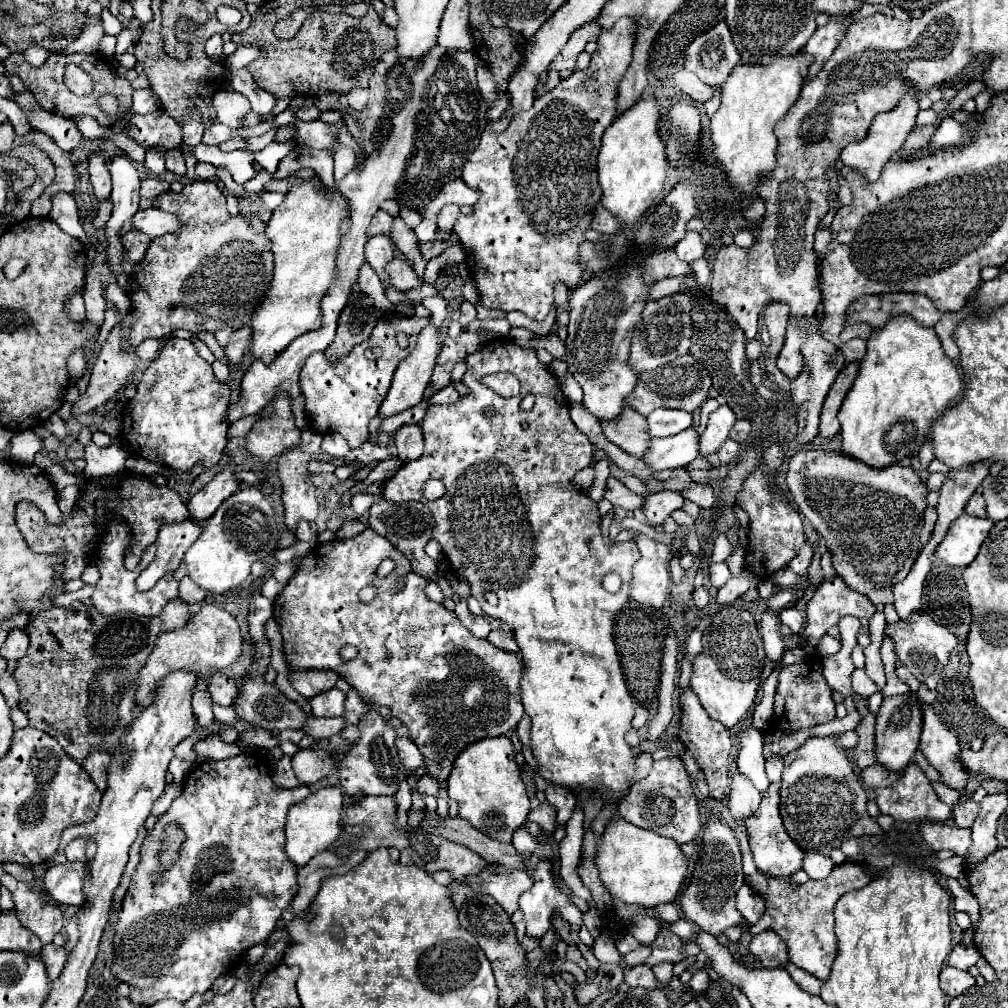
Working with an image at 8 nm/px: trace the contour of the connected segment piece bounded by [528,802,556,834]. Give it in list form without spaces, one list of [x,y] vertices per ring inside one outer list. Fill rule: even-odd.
[[[548,802],[540,804],[536,810],[532,810],[532,812],[528,814],[528,822],[540,824],[542,830],[546,830],[548,834],[554,832],[554,828],[556,828],[556,822],[554,822],[554,808],[552,808]]]

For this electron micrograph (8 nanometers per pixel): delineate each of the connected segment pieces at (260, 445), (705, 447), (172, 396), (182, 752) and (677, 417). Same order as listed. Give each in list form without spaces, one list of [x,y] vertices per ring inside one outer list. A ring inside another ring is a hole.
[[[288,394],[274,396],[274,412],[258,420],[246,434],[246,448],[268,464],[276,454],[300,444],[300,430],[294,424]]]
[[[722,404],[716,412],[710,414],[708,426],[700,436],[700,456],[702,458],[718,452],[718,448],[728,440],[728,434],[734,422],[736,422],[736,416],[726,404]]]
[[[168,338],[162,346],[160,354],[152,364],[146,368],[142,382],[136,386],[136,396],[124,408],[124,422],[122,422],[122,440],[126,440],[132,454],[146,458],[160,466],[176,468],[178,472],[188,472],[198,460],[204,460],[206,466],[214,466],[222,450],[226,446],[226,408],[230,404],[230,390],[224,384],[218,384],[212,366],[198,356],[194,344],[182,338]]]
[[[197,724],[195,725],[195,729],[190,736],[190,738],[184,739],[180,744],[178,744],[174,748],[174,754],[176,757],[189,760],[191,762],[195,762],[196,753],[194,751],[194,744],[200,740],[199,735],[201,732],[201,727]]]
[[[656,408],[648,416],[648,424],[650,424],[650,436],[664,438],[664,436],[674,436],[674,434],[686,430],[692,424],[692,416],[684,410]]]

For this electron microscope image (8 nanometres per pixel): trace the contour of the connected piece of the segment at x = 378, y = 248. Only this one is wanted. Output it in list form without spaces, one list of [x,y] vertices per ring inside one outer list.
[[[372,236],[366,242],[366,262],[380,276],[384,288],[390,288],[390,280],[388,280],[388,274],[384,272],[384,268],[386,268],[386,264],[390,260],[394,260],[394,256],[396,256],[394,244],[392,244],[392,240],[388,236]]]

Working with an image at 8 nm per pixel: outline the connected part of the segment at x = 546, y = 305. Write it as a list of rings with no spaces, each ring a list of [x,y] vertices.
[[[618,20],[612,30],[602,30],[600,36],[598,36],[598,48],[596,48],[596,54],[592,54],[592,60],[590,60],[590,66],[586,70],[586,80],[580,84],[580,86],[574,86],[568,90],[570,94],[570,100],[564,100],[564,80],[550,92],[538,96],[532,104],[530,110],[524,110],[524,112],[518,112],[514,118],[512,118],[512,124],[502,132],[494,132],[490,128],[490,120],[486,124],[486,130],[482,132],[482,138],[480,138],[480,146],[472,152],[472,156],[468,158],[468,162],[464,164],[462,168],[462,178],[468,182],[470,188],[476,188],[480,192],[480,198],[478,202],[474,204],[474,212],[470,216],[460,216],[460,220],[456,222],[454,226],[454,232],[460,236],[460,242],[466,250],[466,264],[470,268],[470,276],[472,280],[476,282],[478,286],[478,294],[480,294],[480,300],[486,308],[498,308],[498,310],[504,310],[504,312],[512,312],[512,310],[520,310],[524,312],[526,316],[530,316],[532,320],[544,320],[548,316],[548,312],[552,310],[554,306],[554,286],[556,282],[564,282],[568,286],[568,290],[574,290],[578,286],[578,282],[582,280],[582,274],[586,270],[586,264],[580,260],[580,254],[578,254],[578,244],[582,244],[586,238],[584,238],[584,232],[590,228],[592,224],[592,216],[594,216],[594,208],[596,204],[600,202],[602,198],[602,190],[600,190],[600,184],[598,184],[598,172],[596,172],[596,156],[598,156],[598,150],[600,150],[600,138],[604,134],[604,130],[612,124],[612,120],[616,118],[618,114],[618,108],[616,108],[616,100],[618,100],[618,86],[620,86],[620,80],[624,78],[624,72],[632,60],[632,42],[634,42],[634,24],[632,20]]]

